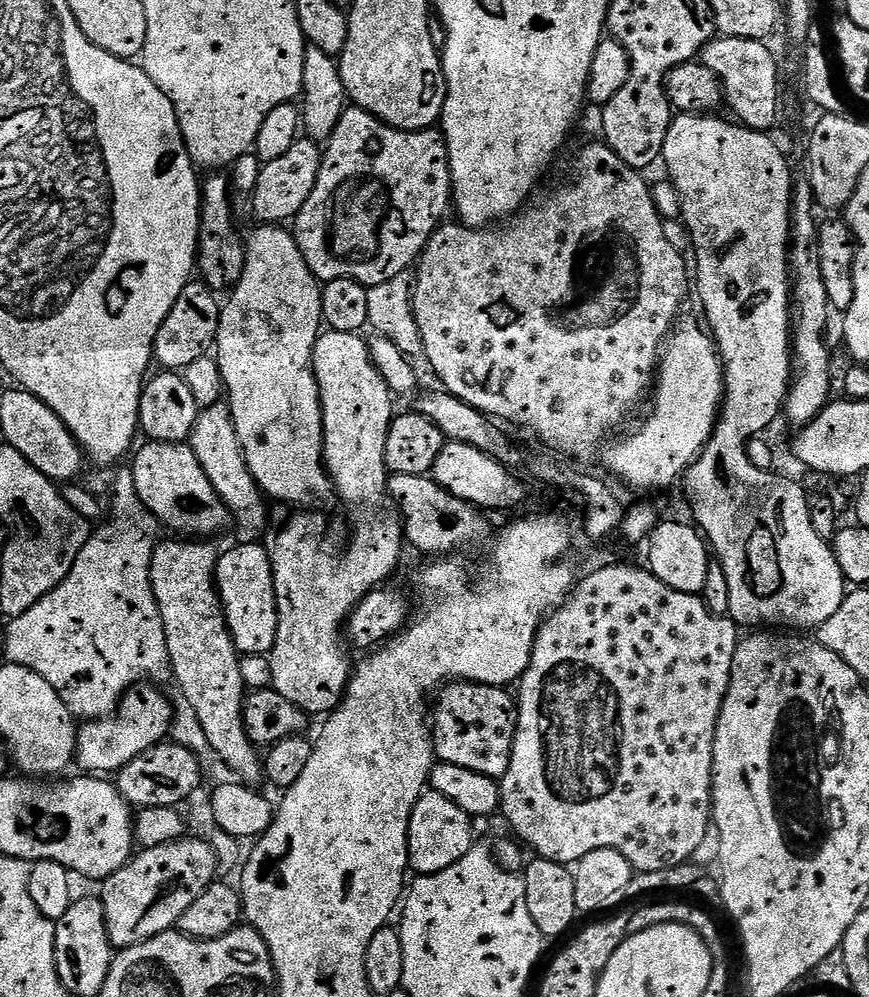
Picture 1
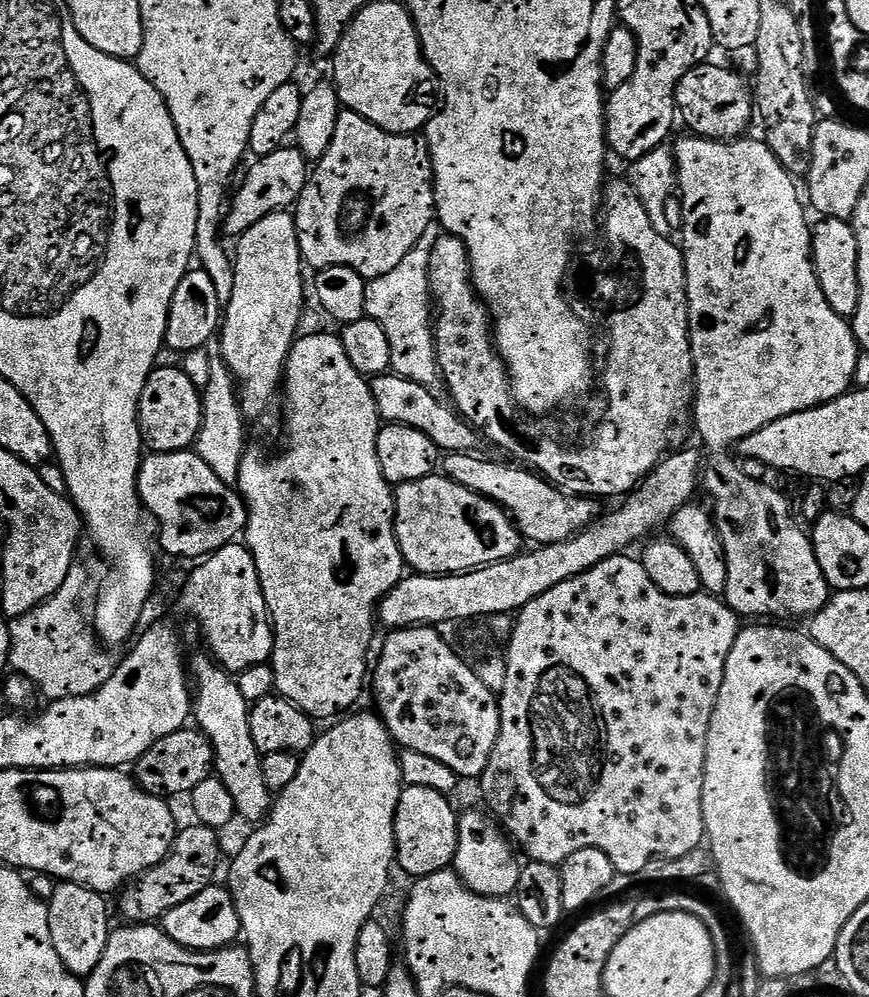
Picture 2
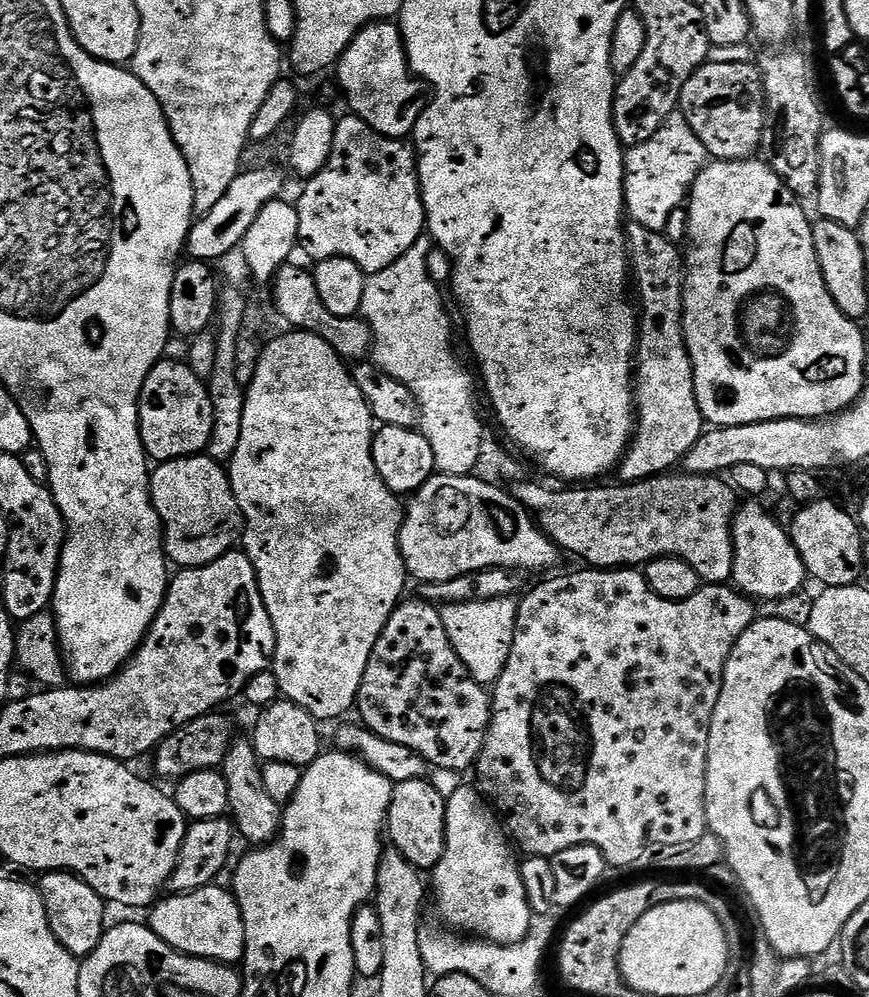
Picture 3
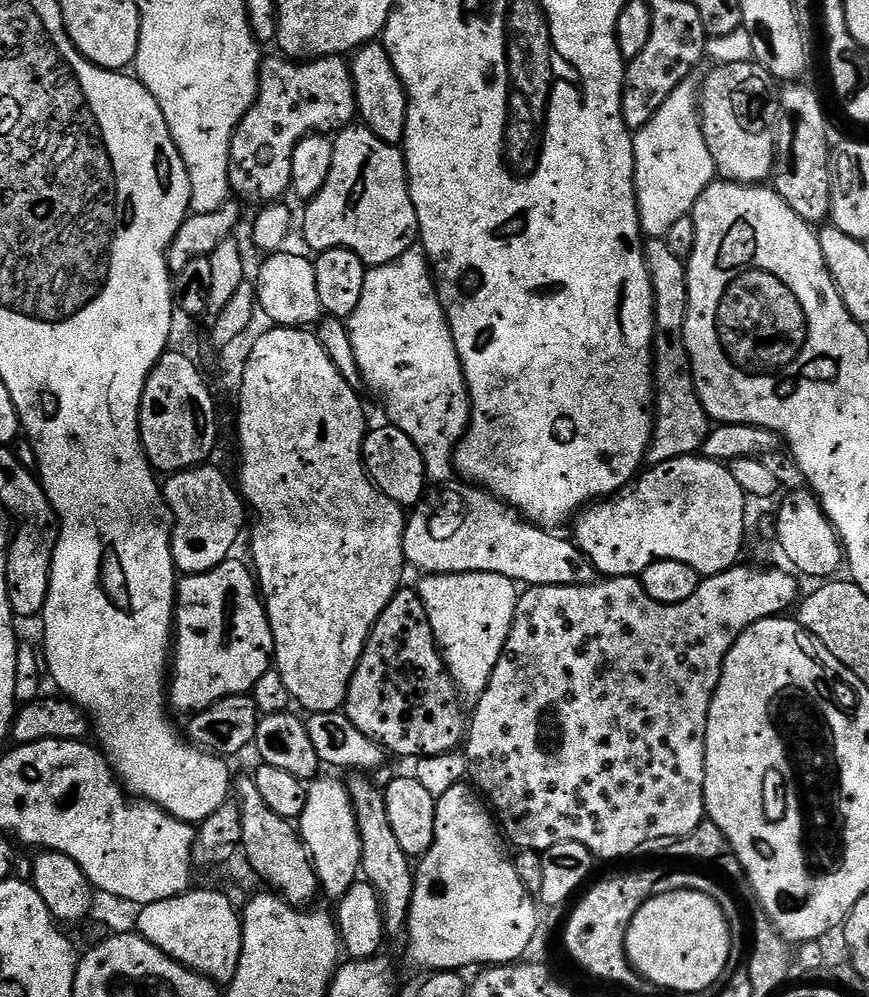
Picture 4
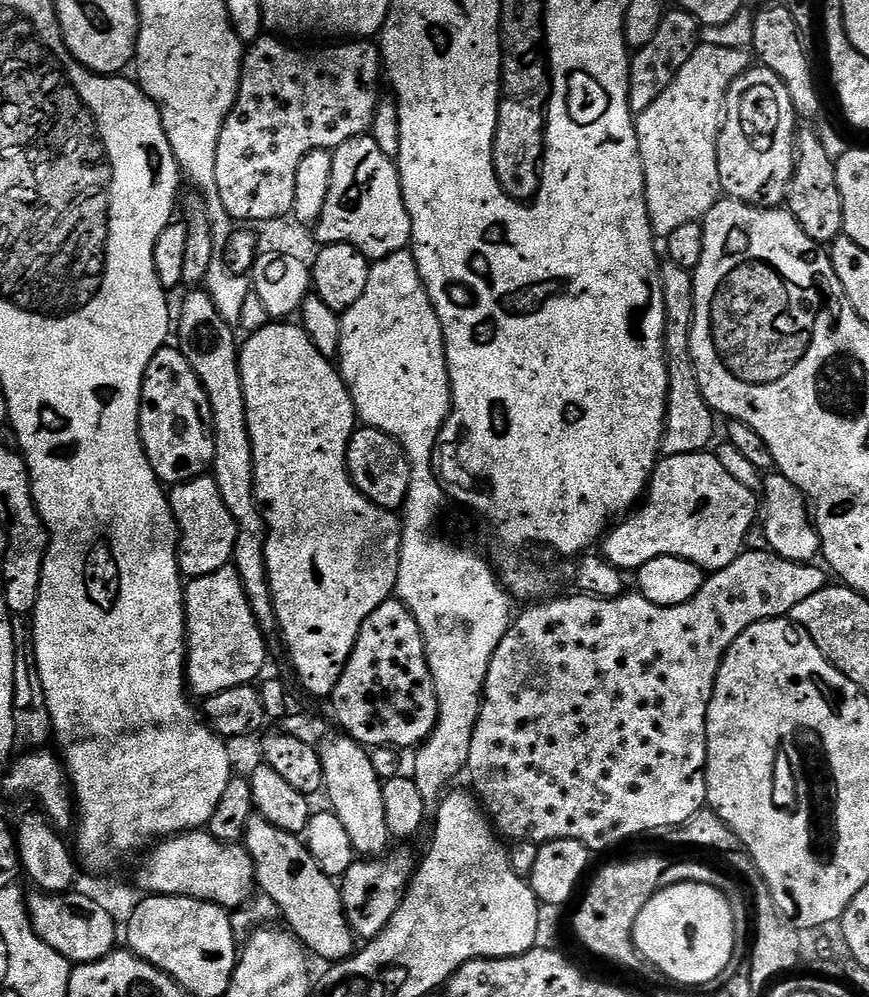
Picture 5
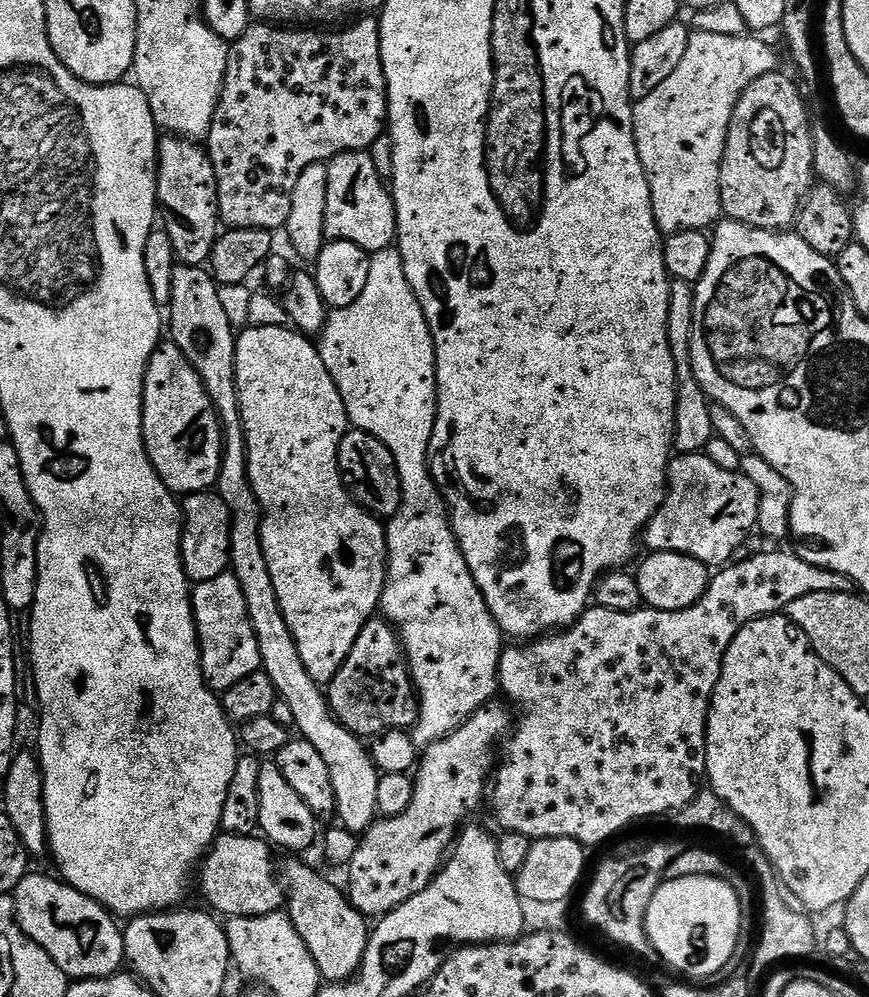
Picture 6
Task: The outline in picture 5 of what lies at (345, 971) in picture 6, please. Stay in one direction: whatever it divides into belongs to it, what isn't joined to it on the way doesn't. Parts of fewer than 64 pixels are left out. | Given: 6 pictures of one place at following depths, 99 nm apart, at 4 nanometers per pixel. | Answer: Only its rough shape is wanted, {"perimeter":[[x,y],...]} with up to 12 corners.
{"perimeter":[[253,814],[257,889],[315,959],[357,951],[339,883],[297,833]]}

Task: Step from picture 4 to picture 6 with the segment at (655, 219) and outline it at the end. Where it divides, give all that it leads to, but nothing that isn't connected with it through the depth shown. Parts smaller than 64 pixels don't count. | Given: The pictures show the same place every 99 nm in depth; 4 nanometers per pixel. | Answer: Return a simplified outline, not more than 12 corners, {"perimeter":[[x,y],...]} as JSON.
{"perimeter":[[696,32],[632,110],[661,233],[721,219],[720,163],[756,34]]}

